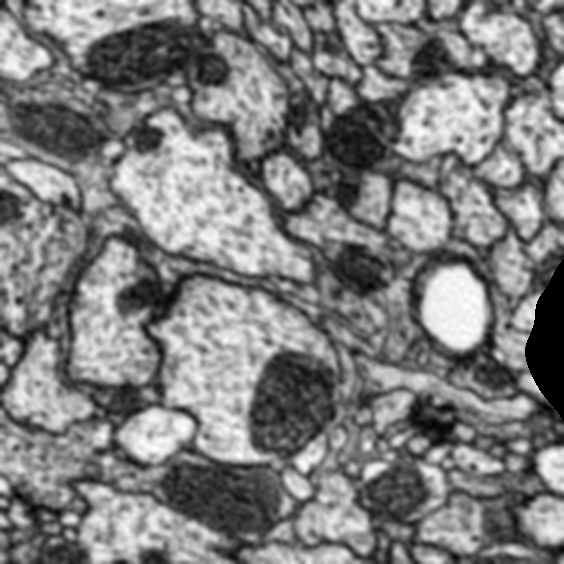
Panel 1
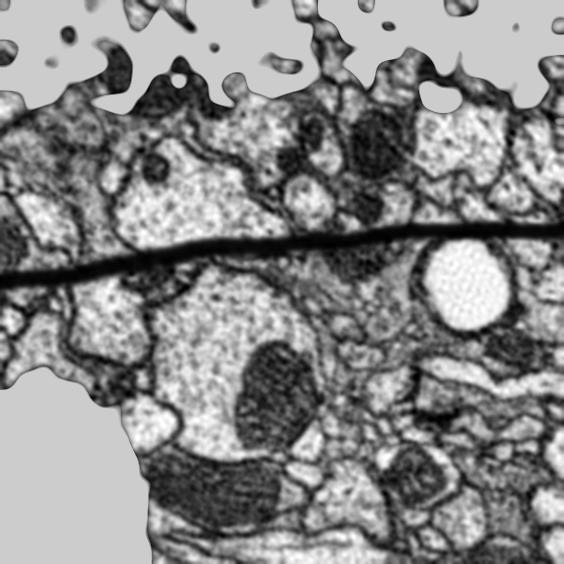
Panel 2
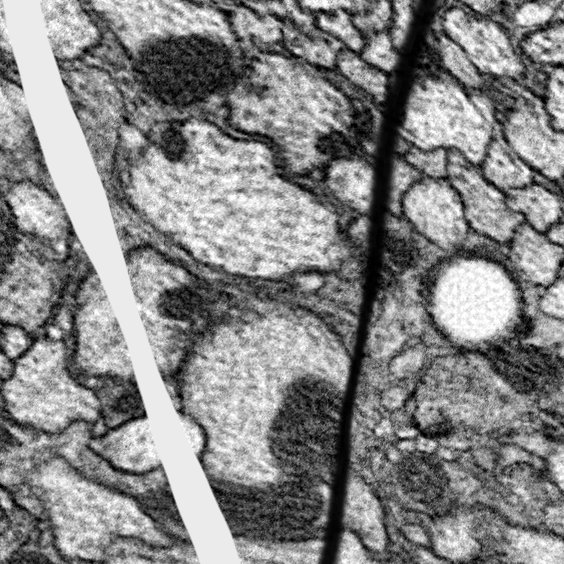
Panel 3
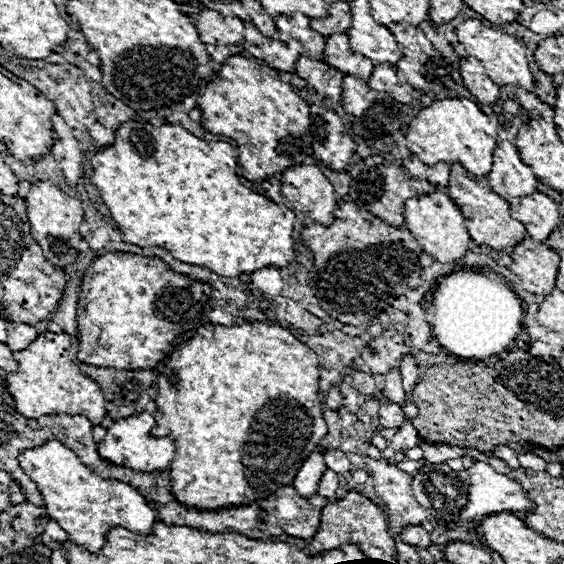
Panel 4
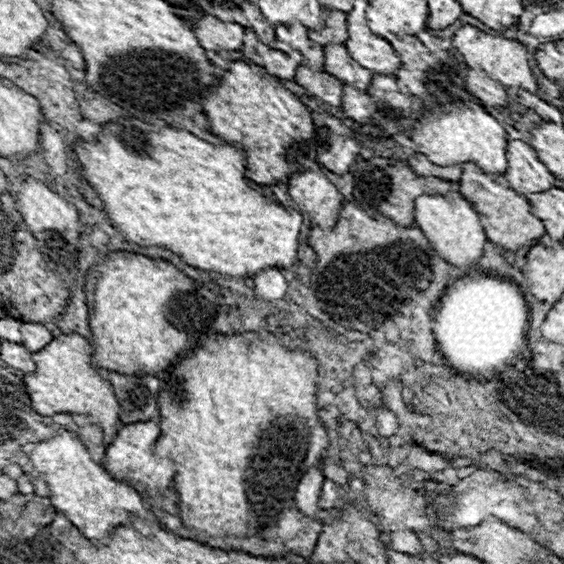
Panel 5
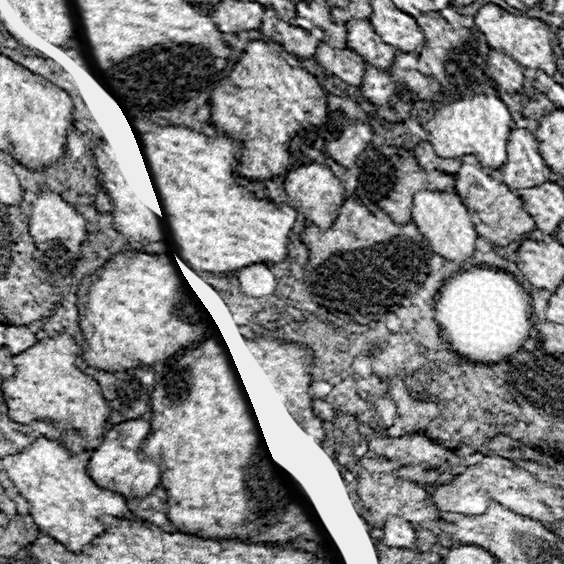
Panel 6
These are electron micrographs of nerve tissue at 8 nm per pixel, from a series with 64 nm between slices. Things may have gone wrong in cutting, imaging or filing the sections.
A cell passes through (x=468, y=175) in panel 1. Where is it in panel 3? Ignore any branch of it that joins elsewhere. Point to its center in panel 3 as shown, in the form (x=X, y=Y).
(x=486, y=212)

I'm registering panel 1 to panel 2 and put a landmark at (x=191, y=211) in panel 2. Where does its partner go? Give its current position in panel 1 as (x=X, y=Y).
(x=178, y=177)

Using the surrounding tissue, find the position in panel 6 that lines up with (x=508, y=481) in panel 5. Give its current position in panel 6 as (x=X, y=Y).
(x=516, y=468)

